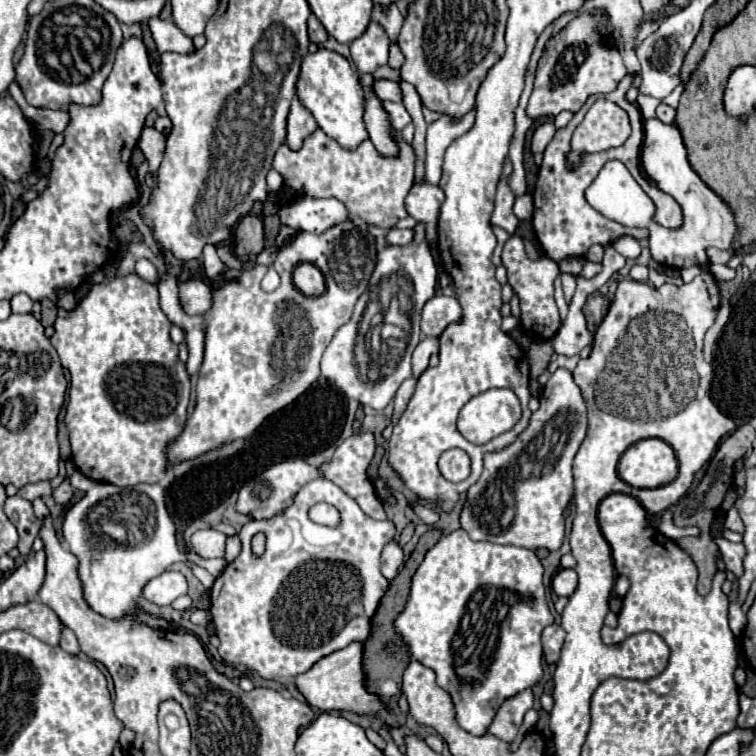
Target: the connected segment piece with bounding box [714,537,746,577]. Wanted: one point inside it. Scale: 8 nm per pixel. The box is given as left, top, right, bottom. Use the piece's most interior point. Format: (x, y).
(732, 553)

